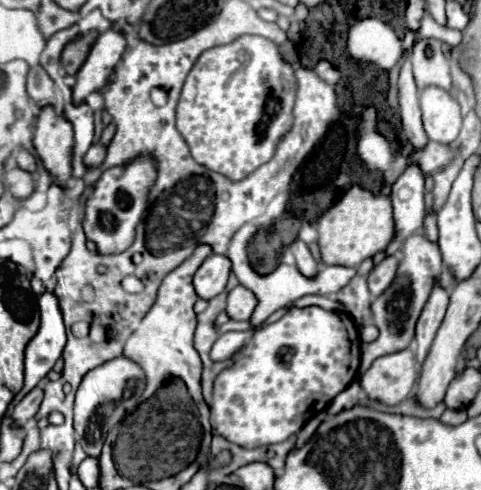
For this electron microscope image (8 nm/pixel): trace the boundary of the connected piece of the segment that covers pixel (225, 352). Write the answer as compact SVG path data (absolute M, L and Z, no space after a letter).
M228 331L228 333L222 333L216 343L212 345L212 351L210 351L210 359L212 361L224 361L224 359L230 359L240 347L246 345L246 341L252 337L252 331Z

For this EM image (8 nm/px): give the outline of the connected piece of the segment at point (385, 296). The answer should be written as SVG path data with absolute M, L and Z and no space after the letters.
M410 235L402 245L402 259L398 261L396 279L392 285L378 295L370 309L372 309L372 323L378 327L380 335L374 343L362 345L362 363L360 363L360 375L372 365L374 359L390 353L398 353L410 347L416 335L416 321L428 301L428 295L432 291L432 285L436 277L442 273L442 255L438 249L438 243L430 241L426 235Z

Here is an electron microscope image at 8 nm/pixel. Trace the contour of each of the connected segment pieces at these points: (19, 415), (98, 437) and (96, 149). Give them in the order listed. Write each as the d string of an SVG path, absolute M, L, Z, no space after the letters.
M34 387L16 407L14 407L14 415L12 415L12 421L16 427L24 427L38 411L40 407L40 399L42 399L42 389L40 387Z
M126 357L110 359L100 367L88 371L76 391L76 405L74 405L74 429L76 429L76 443L86 451L90 457L98 457L100 449L106 441L106 433L128 413L134 411L140 403L140 395L144 391L144 373L136 363Z
M92 145L88 149L88 153L84 155L84 165L86 169L94 169L94 167L100 167L102 161L104 161L104 155L106 155L106 147L104 145Z

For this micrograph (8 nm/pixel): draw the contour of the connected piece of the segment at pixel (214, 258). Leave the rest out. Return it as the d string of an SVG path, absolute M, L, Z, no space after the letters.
M212 253L206 257L206 261L198 267L194 275L194 287L200 299L212 299L218 293L226 289L228 275L230 275L232 261L226 255L216 255Z

